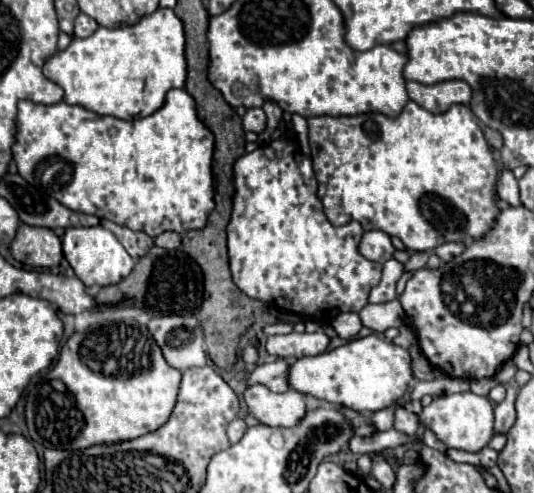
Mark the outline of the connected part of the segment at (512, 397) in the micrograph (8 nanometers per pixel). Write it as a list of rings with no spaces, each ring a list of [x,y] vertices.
[[[506,386],[506,398],[496,404],[494,408],[494,416],[496,416],[496,422],[494,422],[494,430],[496,432],[508,432],[516,420],[516,410],[514,410],[514,402],[516,402],[516,394],[518,390],[514,386]]]

